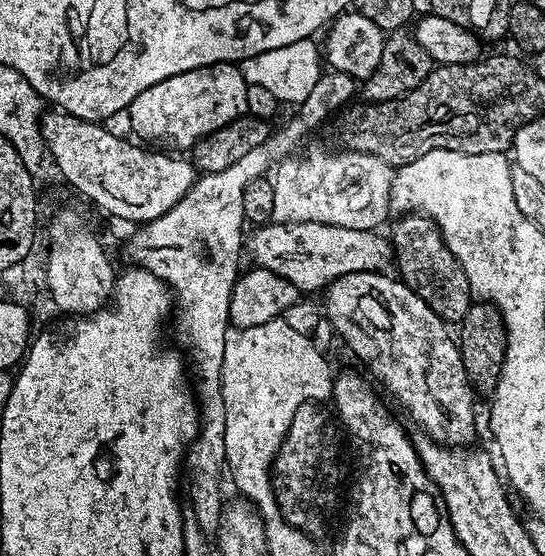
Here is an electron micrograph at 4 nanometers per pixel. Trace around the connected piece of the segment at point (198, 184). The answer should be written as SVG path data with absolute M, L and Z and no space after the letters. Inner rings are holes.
M332 69L326 70L319 77L319 81L315 81L315 89L311 89L311 94L307 96L307 101L303 101L302 103L300 103L296 110L294 110L297 112L295 112L294 115L291 116L290 119L287 120L286 123L278 129L278 131L277 128L270 130L267 141L263 141L263 145L259 145L259 149L251 149L251 153L245 154L241 158L241 160L238 161L238 163L236 163L235 165L231 165L231 169L223 169L223 173L213 173L211 175L202 174L200 178L198 178L196 182L194 182L193 188L190 189L186 193L186 195L184 195L183 198L180 199L177 204L175 204L174 207L172 207L171 209L167 209L167 213L163 213L163 217L155 217L150 223L140 224L140 226L138 226L136 230L134 230L137 232L134 233L133 240L131 240L130 243L127 244L125 247L126 253L129 254L129 259L131 261L130 264L141 267L145 271L155 273L155 277L159 277L162 281L164 281L164 283L169 286L169 290L173 292L173 298L175 300L175 319L177 315L177 339L179 342L182 343L182 345L180 344L180 346L184 348L184 350L187 352L187 359L188 362L191 364L191 367L191 362L193 362L193 367L195 370L197 370L197 391L195 390L195 395L196 398L200 400L199 426L197 428L196 435L192 436L190 443L193 444L191 444L190 447L188 444L187 450L184 452L183 463L184 466L187 468L187 471L189 467L189 475L191 478L193 478L194 485L197 486L198 489L201 490L202 493L205 494L206 497L209 499L217 499L220 497L221 473L223 475L223 472L226 470L224 451L224 405L223 401L221 400L221 369L223 367L224 335L231 327L231 324L229 322L229 306L231 305L231 293L233 292L233 285L237 282L237 276L239 274L239 268L237 268L237 257L240 255L240 253L241 255L243 253L243 235L241 239L241 227L244 228L246 226L245 214L243 213L243 189L247 189L247 185L248 183L250 183L250 181L255 181L256 179L262 178L262 176L264 176L266 172L268 172L265 170L268 169L269 163L271 167L271 165L279 164L283 162L284 159L290 158L290 156L292 156L294 152L298 150L298 148L296 149L296 147L300 145L301 138L303 138L304 135L308 133L308 131L315 130L316 127L319 126L320 123L328 117L328 115L330 115L330 117L336 116L338 112L340 112L342 108L344 108L346 104L348 104L350 100L354 98L354 96L352 97L352 95L355 94L356 96L358 94L358 91L358 80L352 79L351 76L349 76L347 73L343 73L342 71L335 71ZM197 243L201 243L201 247L203 250L209 251L209 259L207 256L204 255L203 252L201 252L201 247Z

